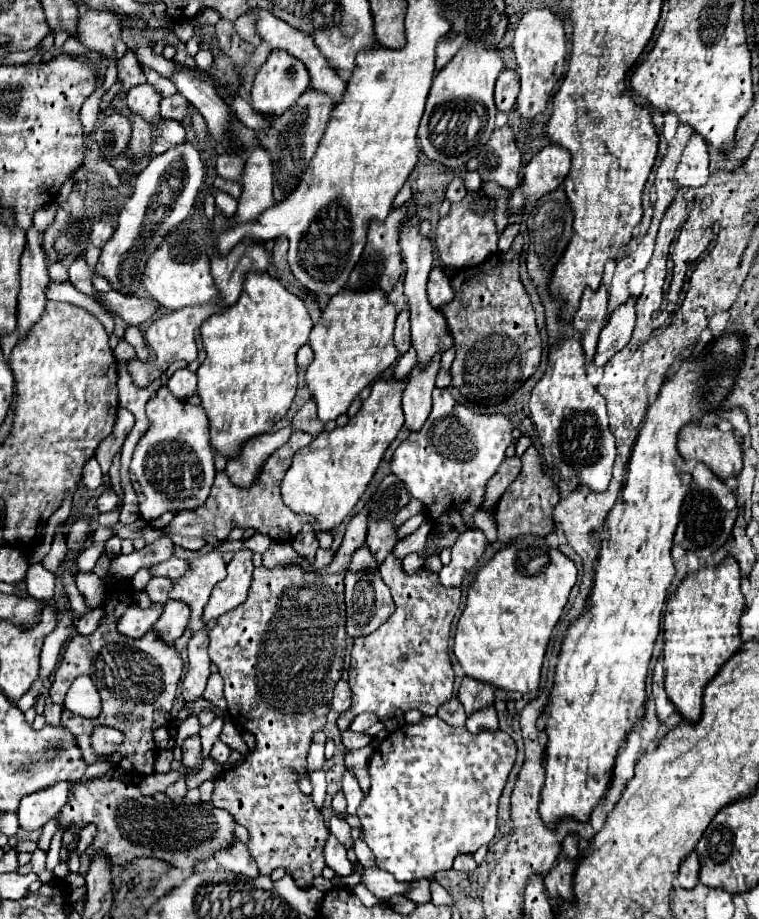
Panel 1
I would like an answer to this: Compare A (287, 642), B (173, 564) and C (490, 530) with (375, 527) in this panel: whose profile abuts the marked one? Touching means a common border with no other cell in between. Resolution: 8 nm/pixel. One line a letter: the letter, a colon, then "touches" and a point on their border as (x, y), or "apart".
A: touches (367, 532)
B: apart
C: apart

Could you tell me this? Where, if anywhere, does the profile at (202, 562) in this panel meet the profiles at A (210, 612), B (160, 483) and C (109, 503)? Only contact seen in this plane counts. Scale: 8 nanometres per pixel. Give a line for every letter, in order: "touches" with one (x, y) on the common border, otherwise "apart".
A: touches (212, 591)
B: apart
C: apart

